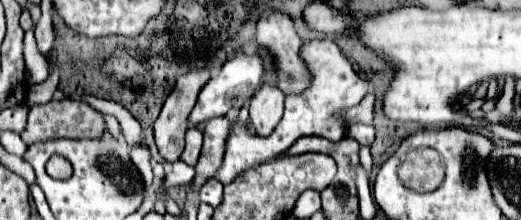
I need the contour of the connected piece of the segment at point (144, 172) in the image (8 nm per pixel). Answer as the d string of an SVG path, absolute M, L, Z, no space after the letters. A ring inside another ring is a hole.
M136 145L131 149L130 153L131 161L135 163L135 167L139 169L143 181L145 181L145 187L151 185L153 181L153 173L151 173L151 153L149 153L149 147L147 145Z

